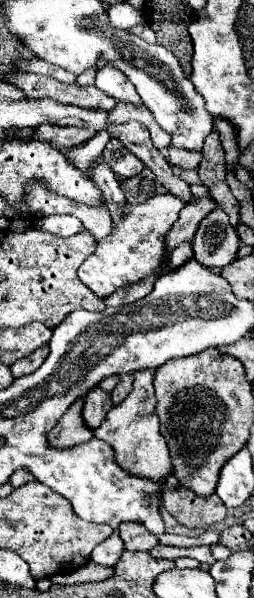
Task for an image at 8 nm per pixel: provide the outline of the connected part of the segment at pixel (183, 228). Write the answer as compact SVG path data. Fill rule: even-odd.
M197 198L191 204L187 204L181 212L179 212L179 220L171 226L171 232L167 232L167 240L165 240L165 256L167 262L171 258L171 252L183 244L183 242L191 242L199 222L215 208L215 202L211 198Z

